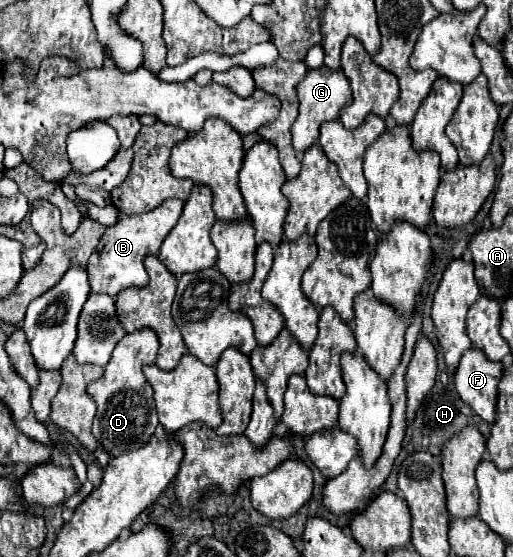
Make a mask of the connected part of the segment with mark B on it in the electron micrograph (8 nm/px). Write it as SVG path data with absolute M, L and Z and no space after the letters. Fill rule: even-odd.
M170 199L170 201L164 201L162 205L158 205L158 209L152 209L148 213L140 213L134 217L126 217L120 213L118 223L106 229L100 249L88 261L90 289L94 293L108 293L108 295L116 297L122 289L146 287L148 273L144 267L144 257L158 253L164 237L178 223L182 209L184 209L184 201Z

